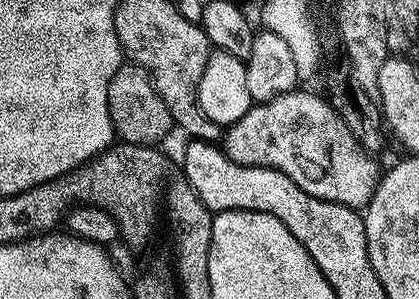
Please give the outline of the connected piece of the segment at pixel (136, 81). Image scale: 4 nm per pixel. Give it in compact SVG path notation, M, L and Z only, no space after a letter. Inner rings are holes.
M133 62L122 63L116 70L116 74L112 74L112 82L108 82L108 114L112 118L115 137L123 144L158 146L174 128L172 114L168 110L168 106L164 106L164 98L156 90L154 79L146 69Z

